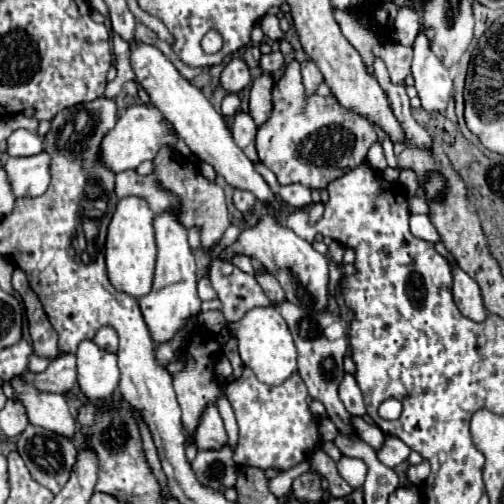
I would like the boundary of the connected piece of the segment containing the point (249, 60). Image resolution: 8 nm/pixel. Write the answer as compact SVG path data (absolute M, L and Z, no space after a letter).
M250 44L248 48L244 48L244 54L242 54L242 58L244 58L244 62L250 66L250 68L258 68L260 66L260 48L256 46L256 44Z

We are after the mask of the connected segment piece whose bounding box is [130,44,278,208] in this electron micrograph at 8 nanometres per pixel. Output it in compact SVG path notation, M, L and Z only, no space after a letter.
M132 44L132 68L136 72L138 82L148 92L152 104L164 114L166 120L174 126L178 136L188 144L188 148L204 162L208 162L216 174L220 174L230 186L250 190L258 200L268 202L270 208L278 208L276 196L270 186L262 180L262 176L254 170L252 162L244 156L244 152L236 146L232 132L228 130L224 116L214 110L202 90L198 90L190 80L182 78L172 62L154 46L146 44Z

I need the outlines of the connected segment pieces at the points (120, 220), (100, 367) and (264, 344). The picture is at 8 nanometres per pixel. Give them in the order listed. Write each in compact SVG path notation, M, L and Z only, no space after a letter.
M138 196L122 198L116 206L116 212L108 226L108 238L106 238L106 268L112 286L134 298L148 294L154 278L154 262L156 262L154 212L150 210L144 198Z
M84 340L76 352L78 358L78 384L88 400L110 398L120 380L118 356L98 348L92 340Z
M274 306L254 308L246 312L242 320L230 322L228 330L238 340L238 352L244 366L252 368L260 382L278 386L296 370L296 346L292 342L292 334Z

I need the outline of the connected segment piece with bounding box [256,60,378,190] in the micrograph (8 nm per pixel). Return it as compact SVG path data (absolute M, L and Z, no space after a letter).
M296 60L286 64L284 76L274 84L272 104L274 108L270 118L258 128L256 150L260 162L276 174L280 184L300 182L308 188L324 190L326 176L328 182L332 182L336 180L336 176L342 176L348 168L354 168L360 162L364 162L372 142L378 140L374 126L364 116L344 108L334 96L324 98L318 94L306 94L300 76L300 64Z

